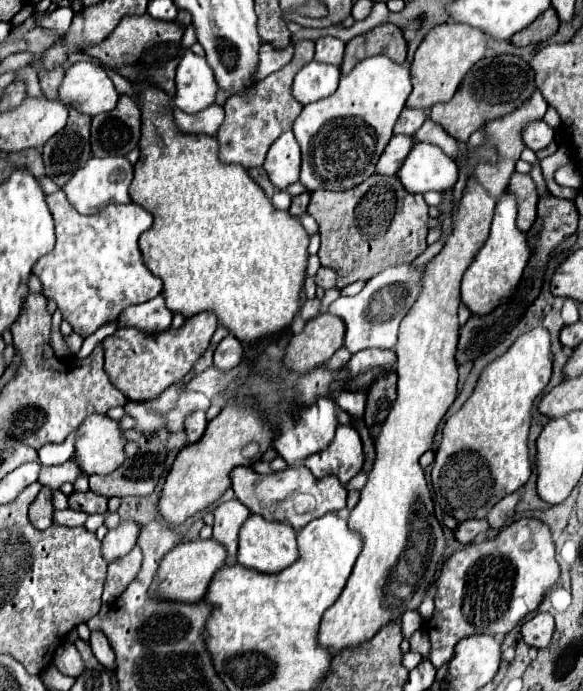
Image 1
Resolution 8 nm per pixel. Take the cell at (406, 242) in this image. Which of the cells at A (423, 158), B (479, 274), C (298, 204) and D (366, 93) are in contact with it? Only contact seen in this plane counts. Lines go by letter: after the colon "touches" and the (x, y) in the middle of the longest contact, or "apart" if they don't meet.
A: touches (405, 188)
B: apart
C: touches (308, 202)
D: touches (343, 190)

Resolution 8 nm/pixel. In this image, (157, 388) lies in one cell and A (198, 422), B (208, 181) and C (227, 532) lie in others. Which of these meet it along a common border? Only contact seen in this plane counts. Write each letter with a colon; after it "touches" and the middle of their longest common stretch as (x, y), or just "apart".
A: apart
B: touches (204, 311)
C: apart

